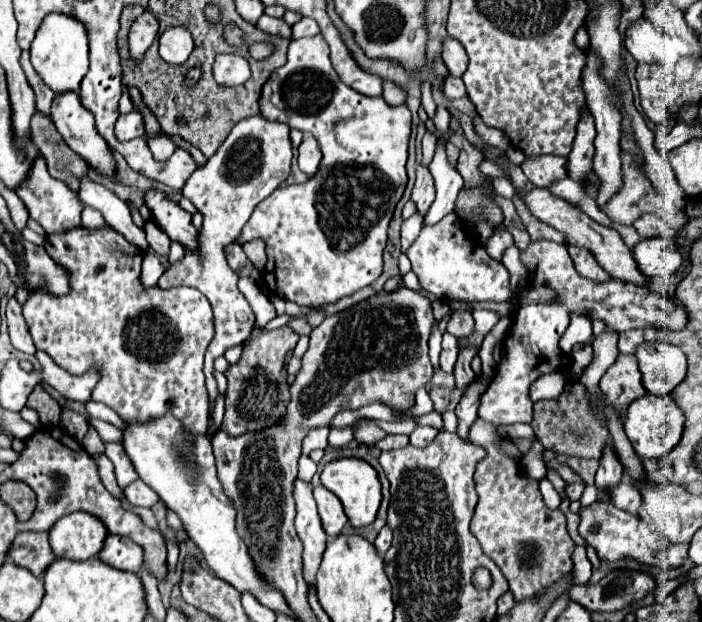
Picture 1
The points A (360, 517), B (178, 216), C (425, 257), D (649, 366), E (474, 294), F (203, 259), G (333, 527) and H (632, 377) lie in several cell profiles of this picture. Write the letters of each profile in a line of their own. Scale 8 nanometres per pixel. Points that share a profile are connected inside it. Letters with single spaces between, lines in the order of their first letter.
A
B
C E
D
F
G
H

